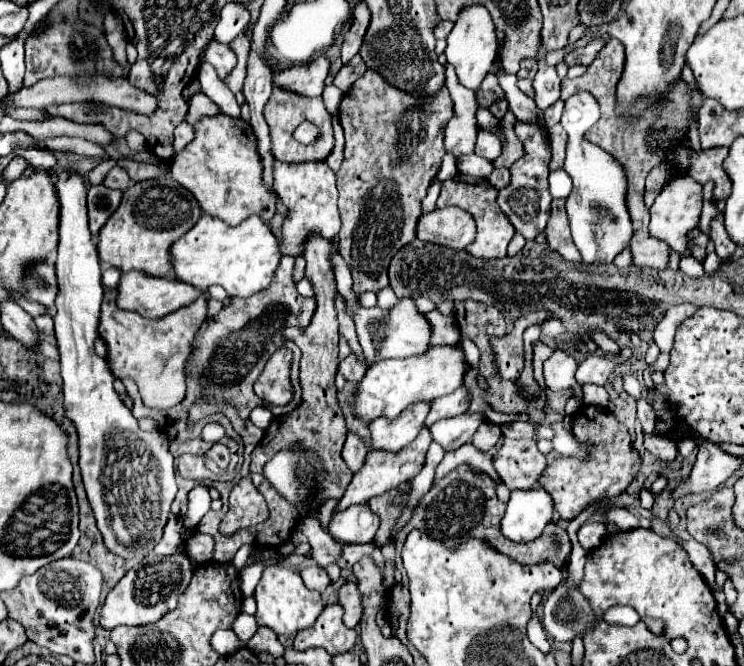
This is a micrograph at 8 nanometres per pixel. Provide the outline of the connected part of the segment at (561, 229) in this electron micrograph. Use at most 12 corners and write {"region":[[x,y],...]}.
{"region":[[553,199],[547,243],[567,261],[581,261],[571,239],[565,199]]}

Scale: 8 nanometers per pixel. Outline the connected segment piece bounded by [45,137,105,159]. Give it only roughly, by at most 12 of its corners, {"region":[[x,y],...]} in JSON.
{"region":[[53,137],[49,149],[71,149],[85,157],[105,159],[103,147],[77,139]]}

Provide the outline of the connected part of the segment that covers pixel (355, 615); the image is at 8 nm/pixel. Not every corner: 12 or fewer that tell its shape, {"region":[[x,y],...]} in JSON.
{"region":[[345,583],[337,593],[343,623],[355,629],[363,609],[357,583]]}

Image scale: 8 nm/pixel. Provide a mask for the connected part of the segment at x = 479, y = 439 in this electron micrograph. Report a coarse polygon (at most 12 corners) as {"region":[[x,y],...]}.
{"region":[[491,423],[479,425],[471,443],[481,451],[493,449],[501,427]]}

